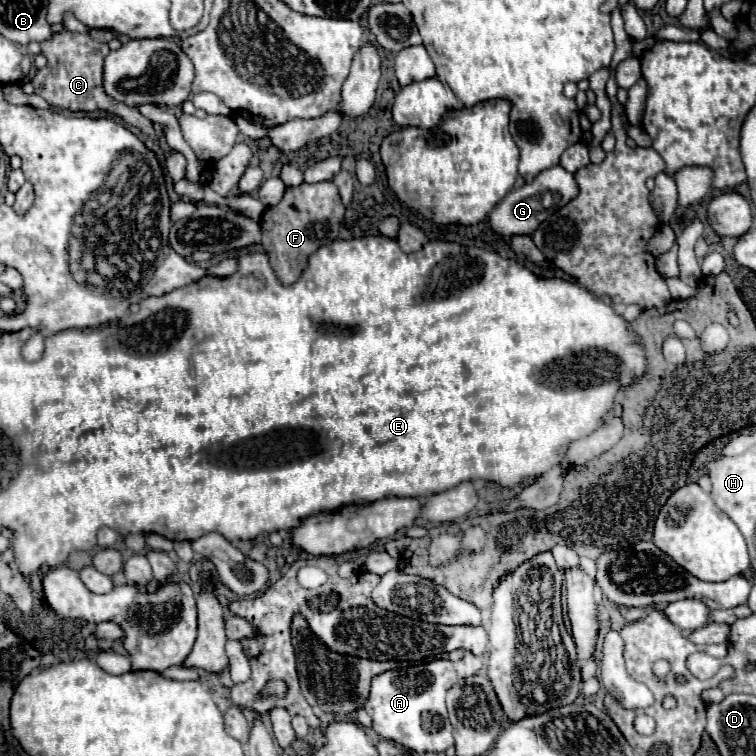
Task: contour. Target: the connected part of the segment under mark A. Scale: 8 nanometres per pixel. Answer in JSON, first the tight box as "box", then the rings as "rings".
{"box":[364,660,458,754],"rings":[[[432,660],[422,664],[412,664],[400,670],[388,670],[372,678],[370,696],[364,710],[372,718],[372,730],[384,740],[402,744],[404,748],[426,754],[444,752],[454,744],[452,724],[446,712],[446,692],[458,682],[456,668],[450,660]]]}

